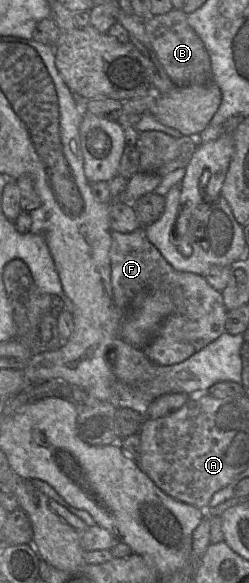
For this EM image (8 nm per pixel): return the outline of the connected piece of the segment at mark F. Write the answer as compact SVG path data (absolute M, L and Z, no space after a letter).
M143 227L130 233L112 231L110 260L113 302L122 313L122 322L141 292L163 290L173 299L173 312L163 322L155 338L143 349L153 363L162 366L181 363L226 332L228 310L222 294L203 276L175 270L149 241Z

